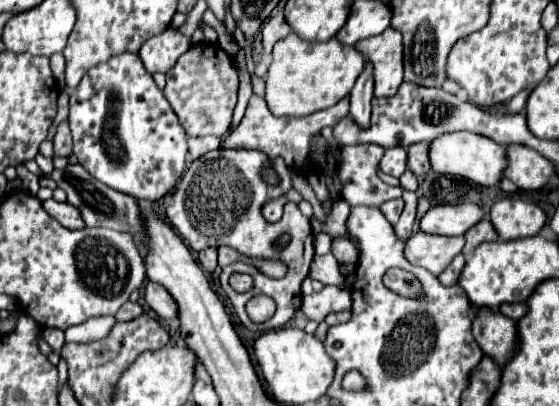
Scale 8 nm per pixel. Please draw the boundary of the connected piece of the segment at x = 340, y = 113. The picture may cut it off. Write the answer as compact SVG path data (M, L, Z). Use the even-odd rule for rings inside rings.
M252 96L242 122L236 126L236 130L232 130L232 134L226 136L222 146L226 146L226 148L254 148L254 150L268 154L270 158L282 156L286 160L288 168L294 170L294 174L302 174L308 180L308 176L306 176L308 172L302 172L302 170L310 170L312 138L318 136L322 132L322 128L326 128L326 126L334 128L342 118L346 118L348 116L348 102L350 102L350 96L344 96L336 106L314 112L306 118L290 118L290 116L278 118L270 112L264 98Z

